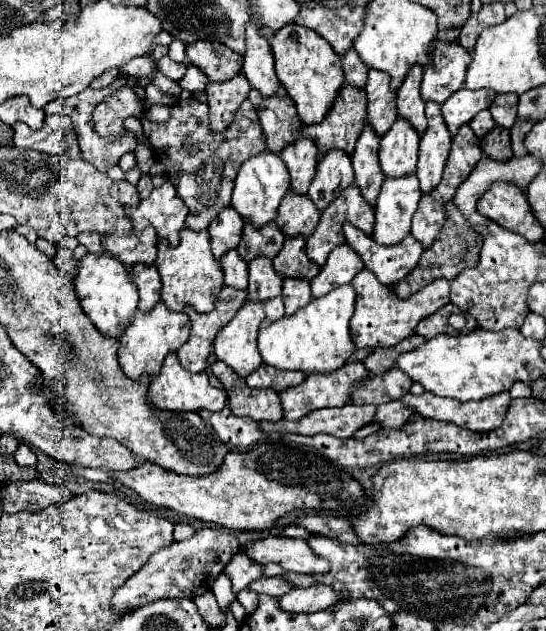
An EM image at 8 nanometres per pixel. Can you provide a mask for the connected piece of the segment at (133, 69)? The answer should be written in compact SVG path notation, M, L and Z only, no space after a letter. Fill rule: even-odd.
M137 57L137 59L131 59L127 65L121 67L129 77L151 77L153 71L155 71L155 61L153 59L145 59L145 57Z

